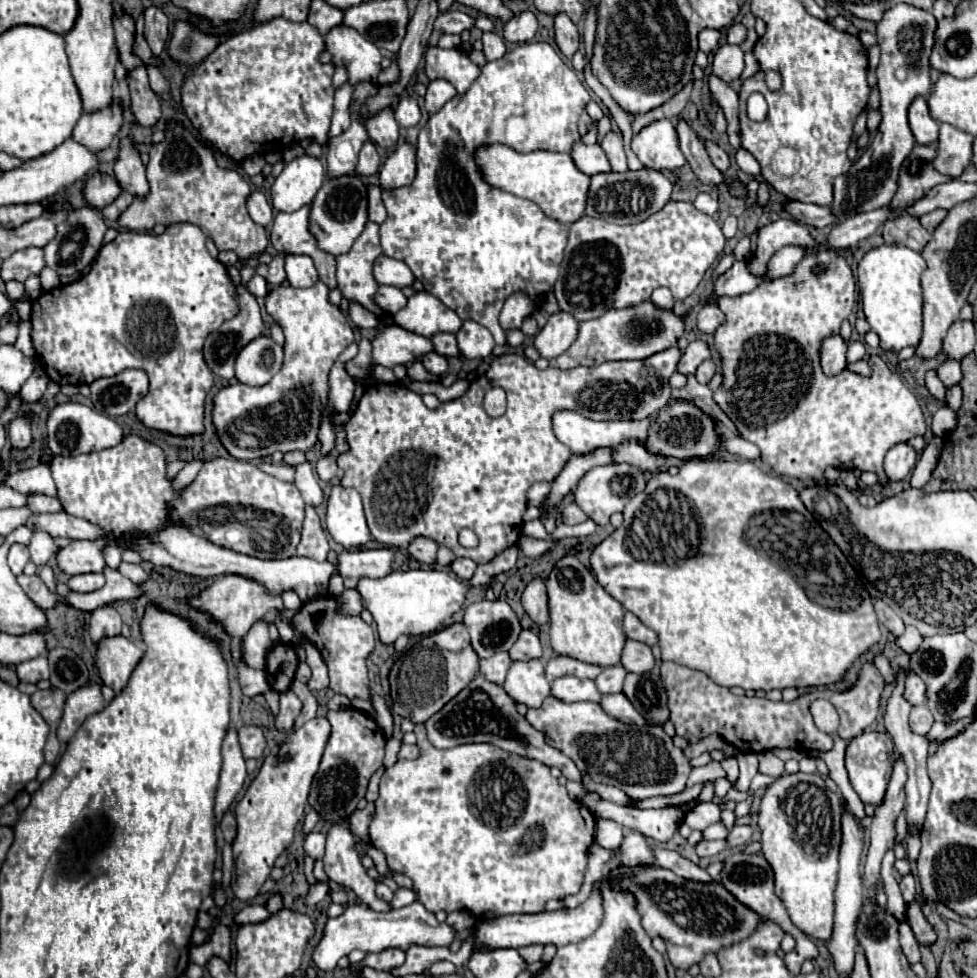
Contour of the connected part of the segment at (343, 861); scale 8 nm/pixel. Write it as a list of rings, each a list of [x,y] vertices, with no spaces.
[[[333,825],[327,835],[327,851],[323,857],[325,873],[331,881],[345,885],[373,911],[389,911],[391,905],[375,895],[375,881],[365,873],[359,855],[355,853],[355,837],[345,825]]]

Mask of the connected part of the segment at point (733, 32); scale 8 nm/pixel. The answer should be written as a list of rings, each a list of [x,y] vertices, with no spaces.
[[[733,23],[733,25],[729,27],[729,35],[727,35],[727,39],[729,39],[729,43],[739,45],[739,43],[745,39],[745,27],[743,27],[741,23]]]

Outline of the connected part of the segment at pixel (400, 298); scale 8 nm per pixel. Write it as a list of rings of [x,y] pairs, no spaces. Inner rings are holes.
[[[381,285],[379,289],[377,289],[377,293],[373,295],[373,301],[377,301],[377,305],[381,307],[381,309],[385,309],[385,313],[391,313],[391,315],[395,315],[399,309],[403,309],[405,307],[405,303],[407,303],[407,299],[405,299],[405,295],[401,293],[401,289],[397,289],[397,287],[387,287],[387,285]]]

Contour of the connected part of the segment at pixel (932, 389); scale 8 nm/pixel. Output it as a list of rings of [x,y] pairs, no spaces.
[[[929,371],[929,373],[927,373],[925,383],[927,383],[929,393],[931,393],[941,405],[945,405],[945,385],[941,385],[941,381],[939,381],[939,377],[937,377],[935,371]]]

